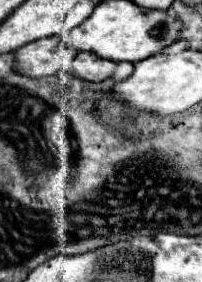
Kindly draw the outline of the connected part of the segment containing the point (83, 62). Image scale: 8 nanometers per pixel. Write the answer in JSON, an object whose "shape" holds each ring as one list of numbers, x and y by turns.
{"shape":[[79,52,77,58,73,60,69,72,73,72,75,76,89,80,89,82,101,82,105,78,109,78,115,72,117,64,113,60,107,58,99,58,93,52]]}

